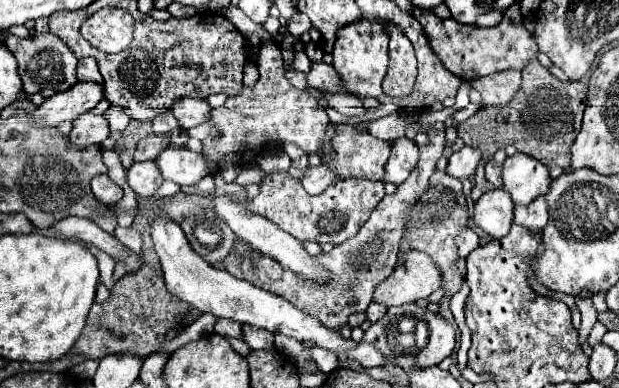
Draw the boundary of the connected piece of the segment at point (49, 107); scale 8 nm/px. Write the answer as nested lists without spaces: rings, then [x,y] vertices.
[[[75,83],[69,91],[61,91],[39,105],[33,115],[49,127],[59,127],[63,121],[75,121],[79,115],[93,109],[103,99],[103,85]]]

